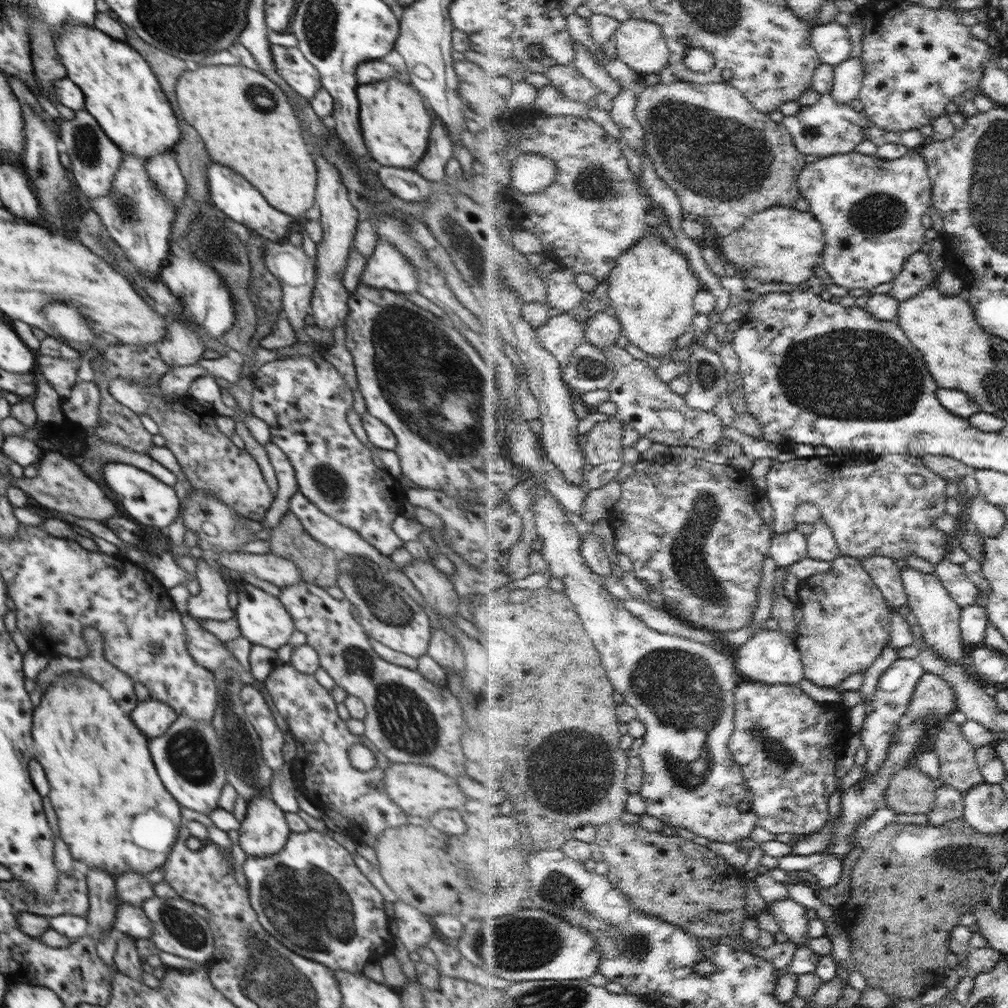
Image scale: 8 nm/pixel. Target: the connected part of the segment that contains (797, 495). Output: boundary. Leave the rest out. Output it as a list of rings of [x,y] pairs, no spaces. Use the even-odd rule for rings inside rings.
[[[832,452],[827,456],[794,457],[786,463],[773,460],[768,473],[766,495],[775,510],[774,530],[776,534],[796,529],[798,507],[805,502],[815,502],[821,506],[823,518],[834,529],[843,555],[852,556],[861,561],[872,558],[872,556],[886,556],[896,562],[898,559],[906,560],[908,556],[915,556],[928,561],[933,566],[938,566],[948,552],[944,532],[940,532],[934,526],[934,520],[940,518],[946,510],[944,490],[946,490],[946,480],[926,466],[922,457],[900,453],[876,455],[871,452],[870,454],[850,455],[846,452]],[[914,474],[924,476],[923,487],[912,486],[910,478]]]

